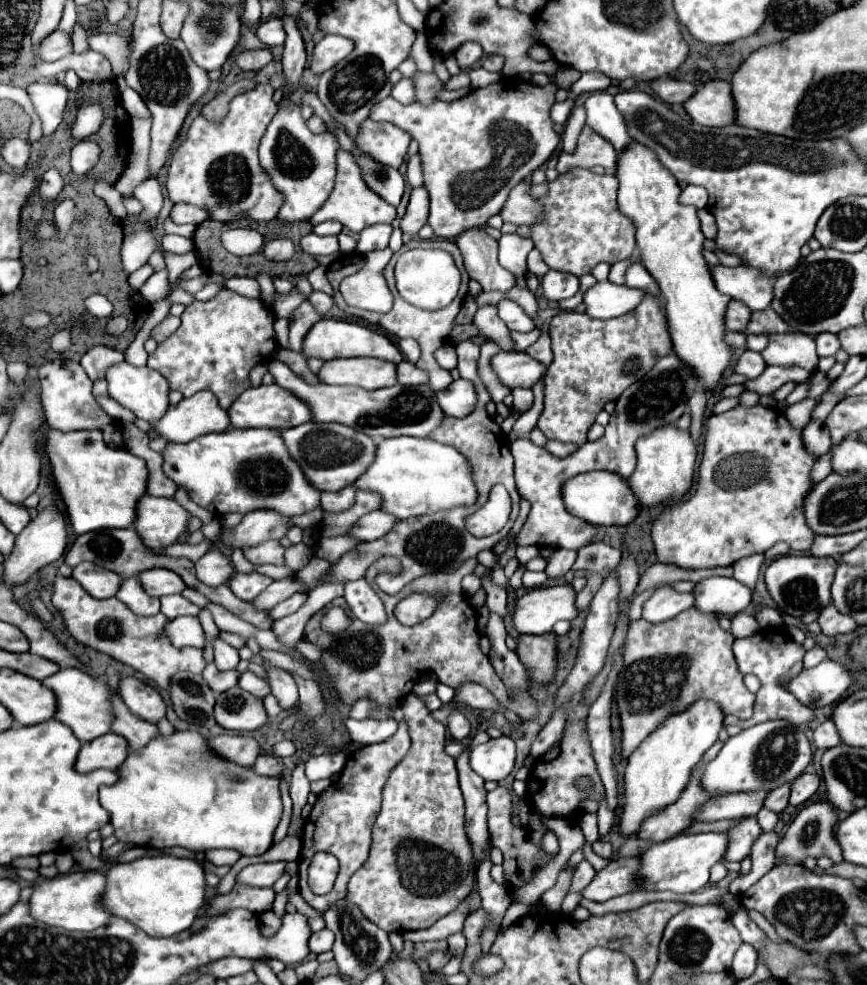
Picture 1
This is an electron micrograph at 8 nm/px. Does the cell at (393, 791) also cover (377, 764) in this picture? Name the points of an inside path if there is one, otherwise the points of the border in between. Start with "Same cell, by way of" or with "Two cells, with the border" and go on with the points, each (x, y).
Two cells, with the border (363, 865), (370, 853), (372, 830), (382, 807), (383, 787), (386, 785), (391, 769), (405, 757), (411, 748), (408, 725), (404, 720)

